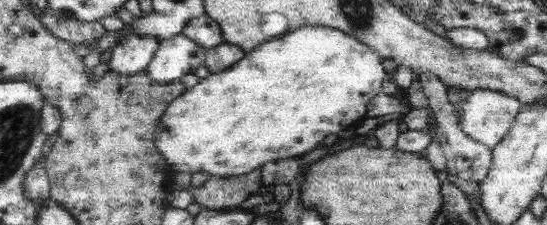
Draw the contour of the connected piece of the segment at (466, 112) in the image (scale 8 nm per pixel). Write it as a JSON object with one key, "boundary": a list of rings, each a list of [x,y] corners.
{"boundary":[[[488,88],[470,89],[470,94],[467,98],[467,101],[459,108],[460,130],[473,141],[484,145],[490,150],[494,149],[509,133],[516,115],[519,115],[521,104],[515,98]]]}

